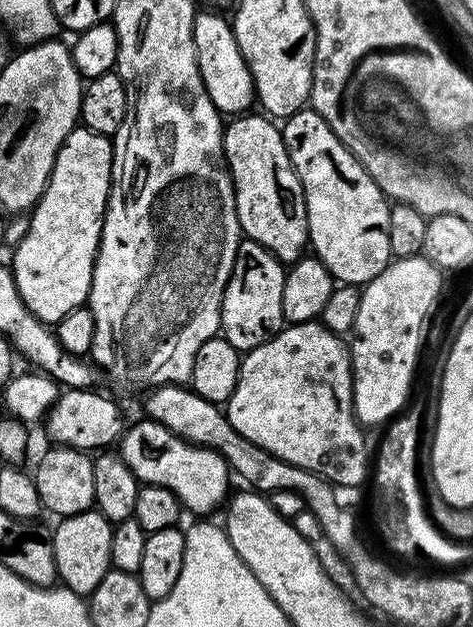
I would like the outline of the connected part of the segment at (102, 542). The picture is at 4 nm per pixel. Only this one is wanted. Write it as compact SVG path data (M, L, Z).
M91 509L83 514L67 516L59 523L61 524L50 539L53 545L58 579L63 583L63 586L72 589L77 595L88 597L110 570L113 526L96 509Z

